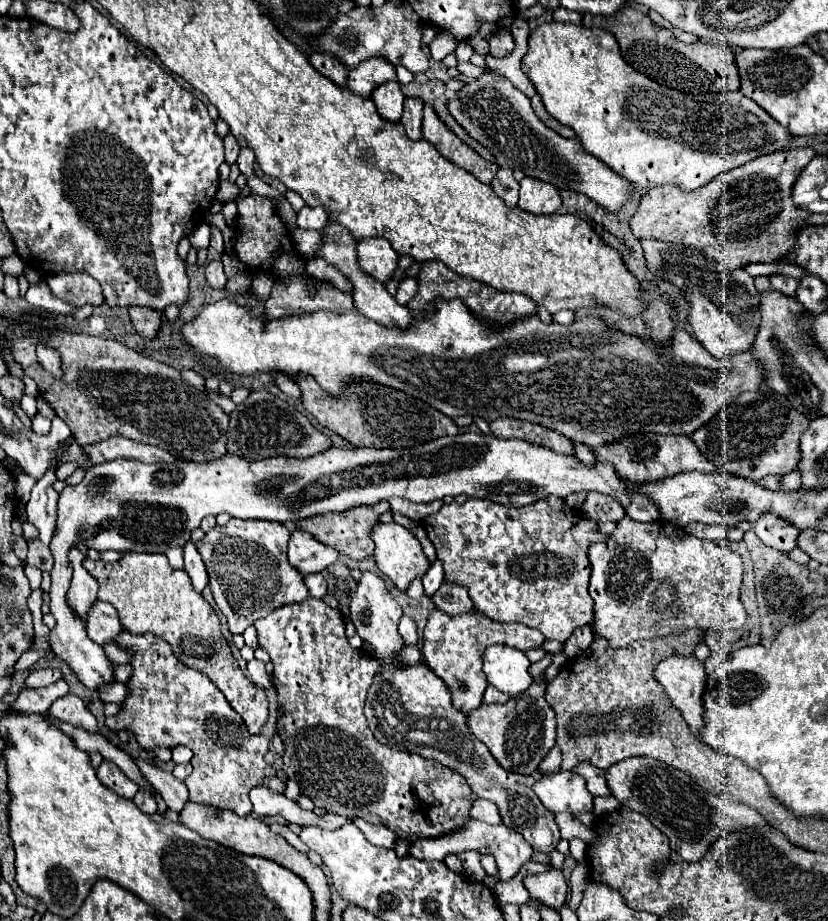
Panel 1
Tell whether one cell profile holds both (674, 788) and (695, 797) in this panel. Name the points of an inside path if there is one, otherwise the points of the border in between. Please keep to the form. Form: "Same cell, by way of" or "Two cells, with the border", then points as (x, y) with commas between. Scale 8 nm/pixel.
Same cell, by way of (684, 794)

